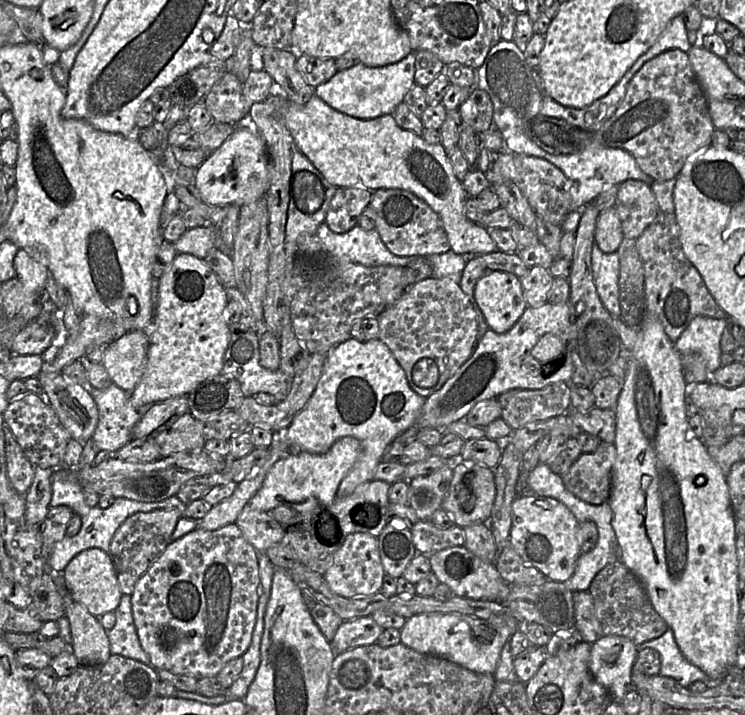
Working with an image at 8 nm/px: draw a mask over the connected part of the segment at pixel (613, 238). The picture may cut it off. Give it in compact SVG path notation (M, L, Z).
M614 206L600 212L594 239L601 251L604 253L616 252L623 238L621 221Z

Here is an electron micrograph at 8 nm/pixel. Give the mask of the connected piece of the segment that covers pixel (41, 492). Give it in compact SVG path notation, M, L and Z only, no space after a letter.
M36 467L33 483L24 496L25 521L28 525L41 525L50 509L52 476L55 469Z

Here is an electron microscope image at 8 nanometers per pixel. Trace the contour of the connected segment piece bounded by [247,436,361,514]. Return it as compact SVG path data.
M352 436L338 439L323 454L306 451L289 453L280 458L267 472L261 488L248 501L250 509L270 512L276 506L285 505L298 514L317 514L332 503L343 478L358 458L361 444Z

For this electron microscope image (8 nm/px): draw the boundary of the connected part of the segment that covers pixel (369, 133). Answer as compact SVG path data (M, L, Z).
M315 94L305 104L286 100L285 124L298 149L331 185L337 188L360 187L370 191L392 188L409 191L438 214L443 222L450 250L466 257L498 251L487 228L466 218L464 206L468 195L462 182L455 176L441 143L428 144L421 136L402 129L392 114L372 119L357 119L333 109Z

